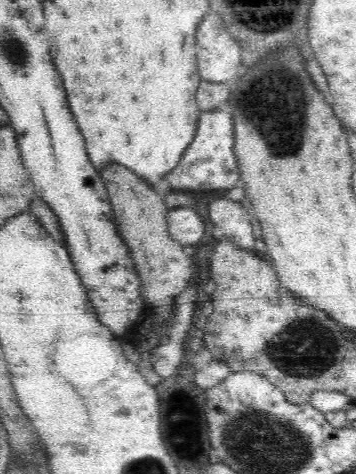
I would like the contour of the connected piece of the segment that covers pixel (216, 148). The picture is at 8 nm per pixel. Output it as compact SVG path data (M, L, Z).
M207 110L200 112L199 122L193 142L185 150L179 164L163 176L165 188L177 190L231 189L239 182L240 174L234 153L234 126L227 110Z

